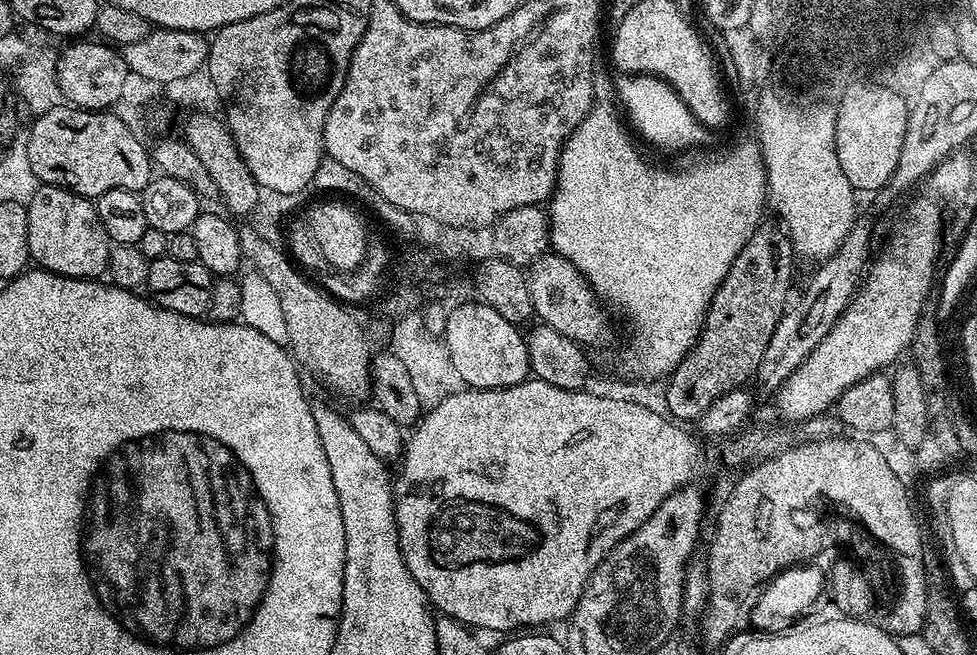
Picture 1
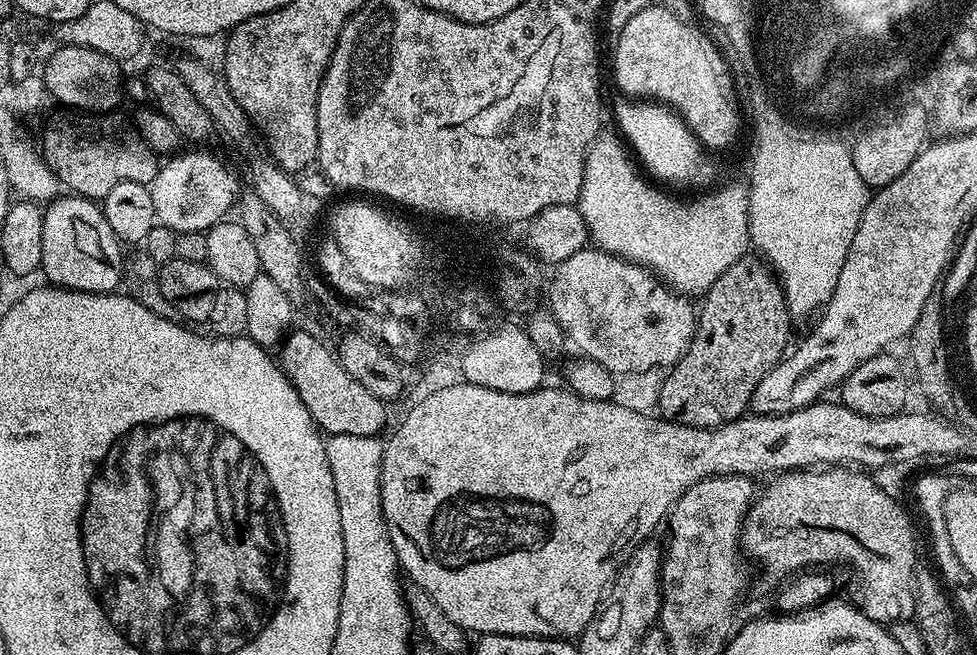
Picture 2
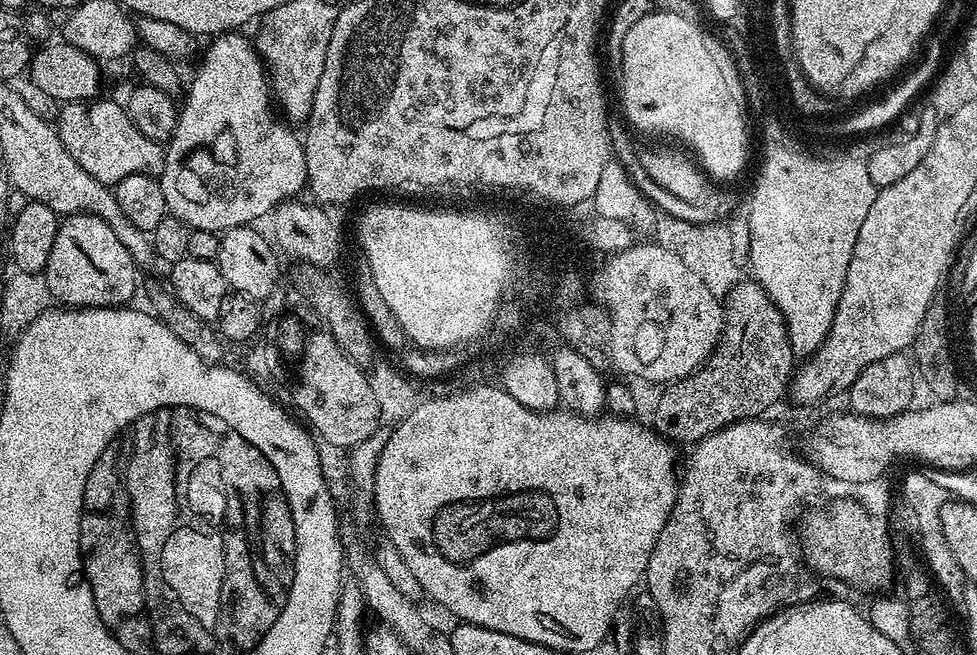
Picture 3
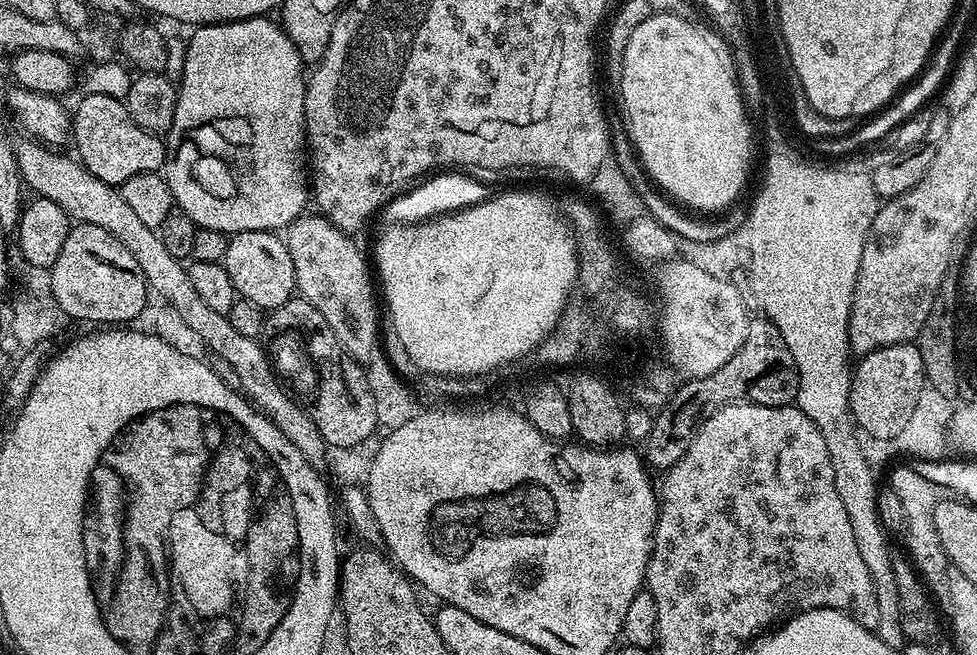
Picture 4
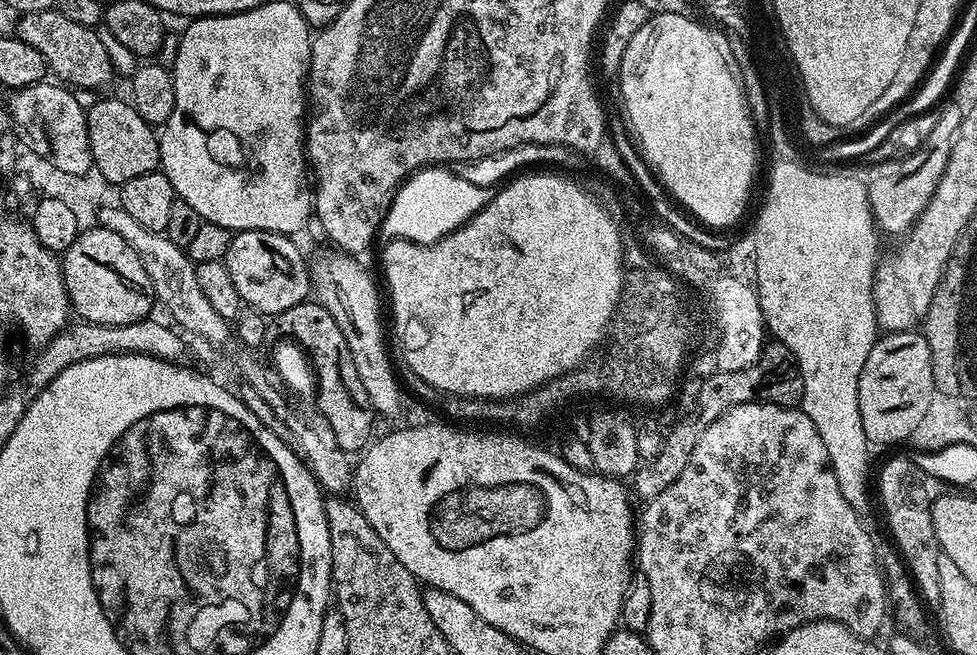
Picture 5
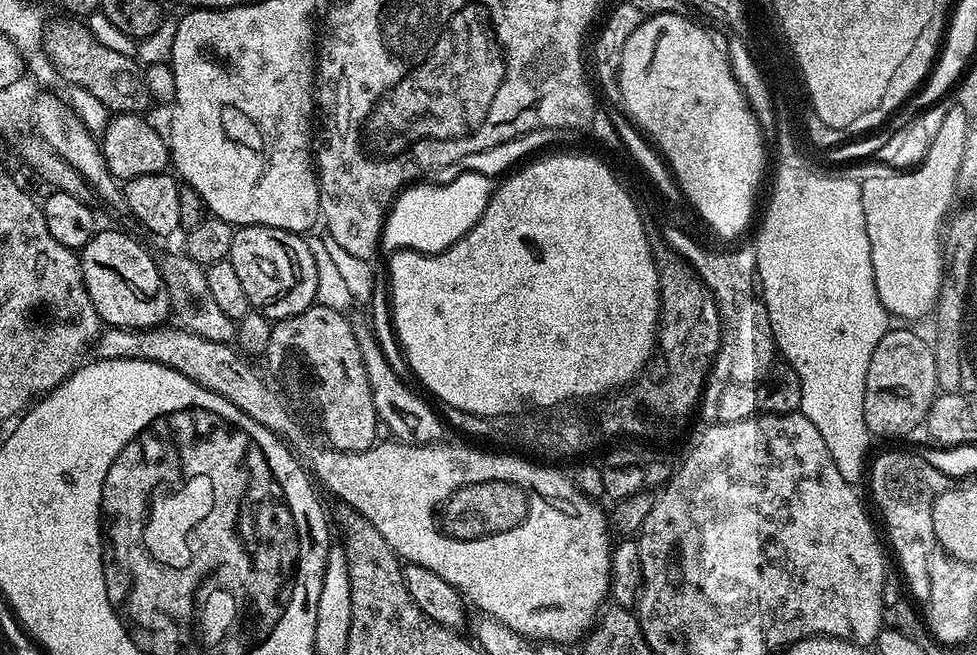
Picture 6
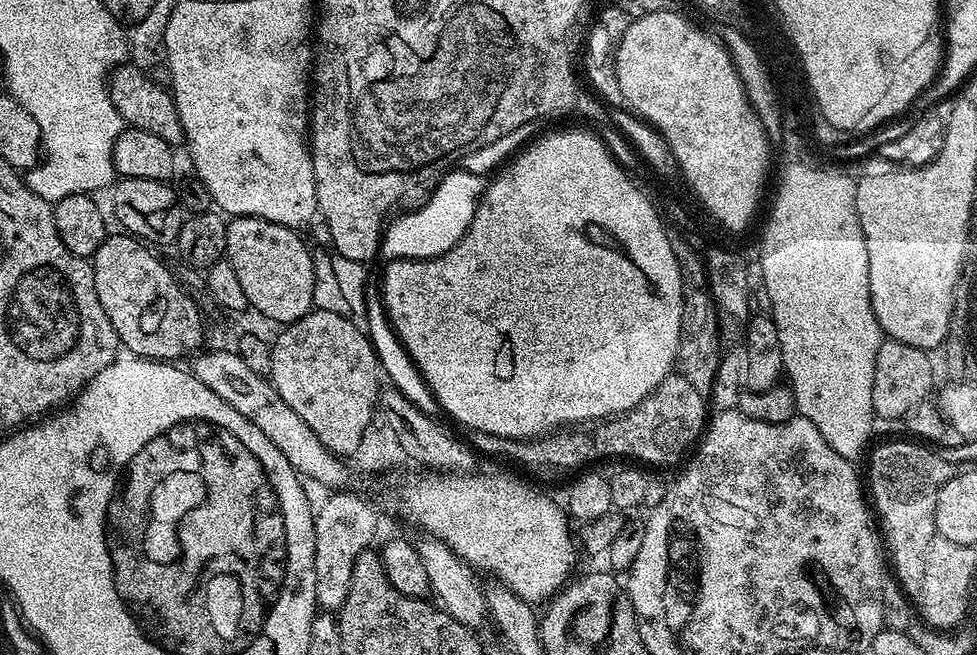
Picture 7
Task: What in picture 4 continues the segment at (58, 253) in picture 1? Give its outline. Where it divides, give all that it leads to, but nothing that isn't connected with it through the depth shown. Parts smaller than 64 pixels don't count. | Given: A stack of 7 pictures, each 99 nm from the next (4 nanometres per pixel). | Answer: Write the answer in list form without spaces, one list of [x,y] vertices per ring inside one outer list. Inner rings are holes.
[[[77,223],[69,227],[68,237],[58,254],[58,262],[51,268],[54,304],[67,319],[89,320],[92,326],[128,326],[139,321],[146,306],[148,282],[145,280],[134,254],[114,238],[106,234],[102,226]]]

